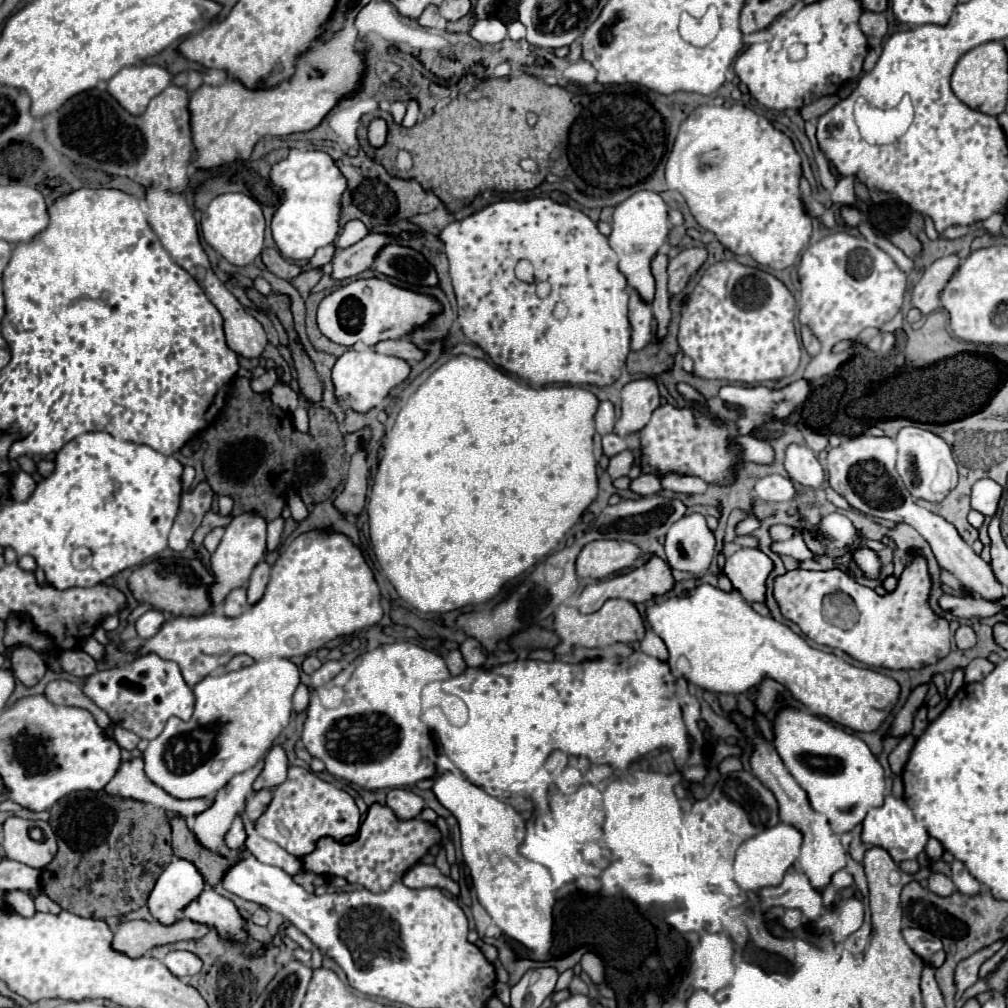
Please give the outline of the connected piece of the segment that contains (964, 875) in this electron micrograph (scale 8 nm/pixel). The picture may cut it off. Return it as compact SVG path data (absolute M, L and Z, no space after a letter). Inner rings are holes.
M953 861L951 863L951 879L953 879L953 883L955 883L955 887L961 891L961 893L965 893L965 895L975 895L975 893L979 893L979 889L981 889L981 883L965 869L965 865L961 863L961 861Z

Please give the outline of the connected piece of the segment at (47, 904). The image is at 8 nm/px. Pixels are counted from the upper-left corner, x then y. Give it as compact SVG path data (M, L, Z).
M39 893L39 895L35 897L35 907L37 907L37 911L41 911L41 913L61 913L61 907L59 907L57 903L53 903L51 899L47 899L43 893Z

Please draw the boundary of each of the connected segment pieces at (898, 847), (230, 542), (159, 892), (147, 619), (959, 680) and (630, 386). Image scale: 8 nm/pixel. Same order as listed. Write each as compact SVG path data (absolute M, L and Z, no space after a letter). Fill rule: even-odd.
M893 795L885 797L885 803L877 809L871 809L863 821L863 835L865 845L877 845L889 851L895 863L901 863L905 859L915 859L927 845L929 833L921 827L917 827L915 813L909 809L909 805L903 799L895 799Z
M243 513L239 517L233 517L229 527L225 529L225 535L217 547L217 551L211 555L211 569L215 575L215 583L209 587L209 603L217 607L233 587L245 587L249 581L249 575L253 567L263 559L265 555L265 537L267 537L267 523L253 513Z
M171 859L149 895L149 911L163 925L173 925L173 921L179 921L177 913L195 901L203 889L205 881L193 863Z
M151 609L151 611L143 613L143 615L135 621L135 627L137 627L139 637L141 637L141 639L153 637L153 635L159 631L159 627L163 625L163 621L165 621L165 615L163 615L161 611L157 611L157 609Z
M955 669L953 671L953 677L952 677L952 680L949 684L949 686L947 687L947 690L946 690L946 698L948 700L951 700L957 693L957 691L959 691L959 689L961 687L963 687L963 685L965 685L965 682L964 682L964 670L962 669Z
M649 377L627 383L621 391L621 403L623 403L623 413L613 431L625 437L627 433L637 433L641 427L645 427L651 419L653 409L659 407L661 395L657 389L657 381Z

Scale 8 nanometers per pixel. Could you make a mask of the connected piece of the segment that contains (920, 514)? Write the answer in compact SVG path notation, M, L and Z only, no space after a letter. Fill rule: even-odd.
M861 433L857 437L841 441L837 447L829 449L827 453L827 471L829 471L829 485L849 501L849 505L869 517L887 519L893 523L907 523L915 527L925 541L931 545L933 555L941 569L949 571L959 579L961 585L969 587L973 595L983 599L995 601L1003 597L1003 587L995 579L991 567L961 539L957 529L949 525L943 517L929 513L927 509L919 507L911 493L905 489L897 469L895 469L895 441L891 437L875 437L869 433Z

